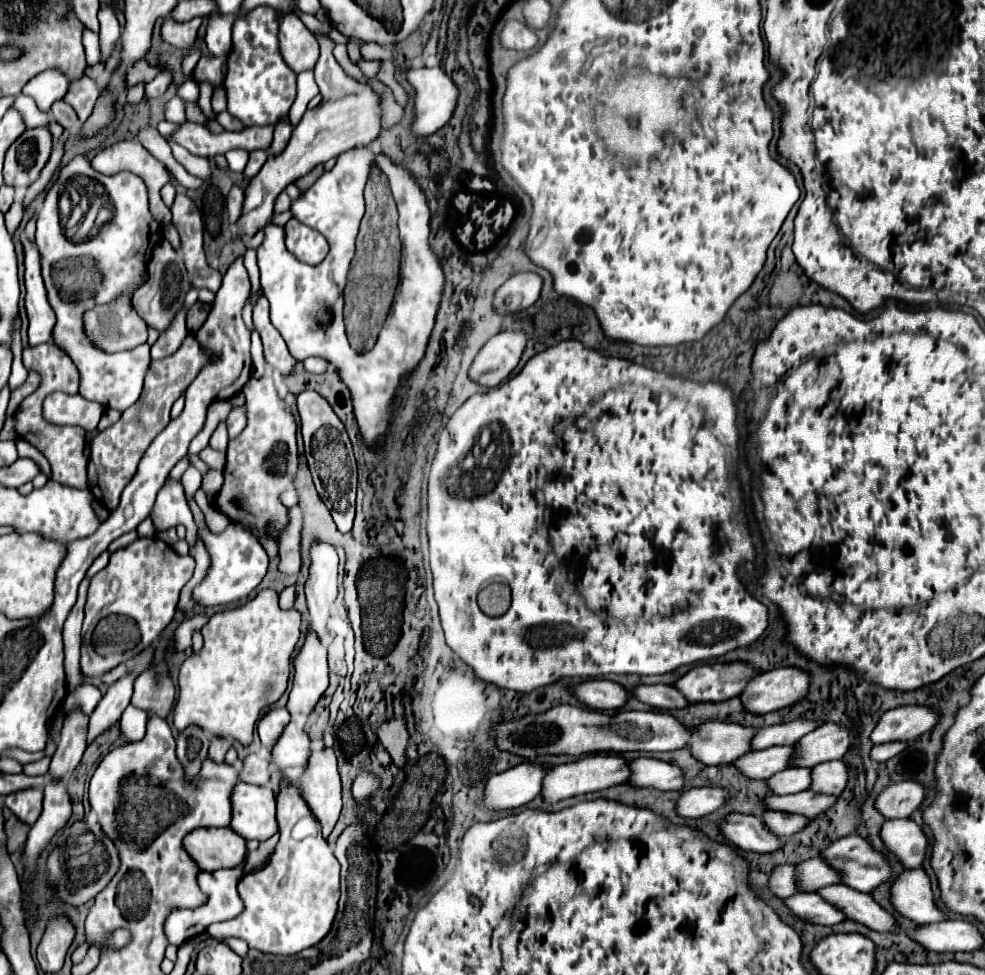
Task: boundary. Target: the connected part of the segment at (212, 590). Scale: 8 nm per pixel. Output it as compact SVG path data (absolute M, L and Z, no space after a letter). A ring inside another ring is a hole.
M194 498L188 501L189 508L195 516L195 524L197 524L197 534L199 540L203 538L207 554L209 554L209 568L205 578L193 588L193 602L203 606L203 608L211 608L211 606L225 606L231 602L237 602L241 598L247 598L263 580L265 572L267 572L267 564L269 564L269 556L265 552L265 548L261 546L261 542L257 540L257 536L253 534L253 530L241 522L231 522L221 534L213 534L203 522L203 512Z

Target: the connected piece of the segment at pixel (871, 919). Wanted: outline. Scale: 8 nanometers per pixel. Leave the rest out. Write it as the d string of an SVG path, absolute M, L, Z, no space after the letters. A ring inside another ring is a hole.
M831 884L819 888L817 894L823 896L825 902L839 908L847 920L855 920L877 932L897 930L893 916L887 910L883 910L871 896L857 892L855 888L847 888L845 884Z

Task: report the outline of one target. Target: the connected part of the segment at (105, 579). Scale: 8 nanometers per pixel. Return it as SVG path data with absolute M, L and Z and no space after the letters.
M137 538L133 544L129 544L127 548L121 548L117 552L111 554L111 560L107 564L107 568L103 568L101 572L97 572L93 578L91 578L91 584L89 584L89 592L87 592L87 602L85 602L85 622L83 622L83 644L81 644L81 668L83 668L83 674L85 676L101 676L105 674L107 670L115 668L117 664L121 662L127 662L131 660L131 656L137 656L139 652L143 652L143 648L147 648L147 644L153 644L159 636L159 632L168 626L173 620L176 613L177 602L179 602L179 592L181 588L189 582L191 574L193 574L193 568L195 568L195 560L187 554L187 556L179 556L173 552L173 548L169 544L165 544L163 540L159 538Z

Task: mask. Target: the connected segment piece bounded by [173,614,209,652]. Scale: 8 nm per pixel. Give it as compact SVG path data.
M201 614L201 616L195 616L195 618L191 618L191 620L183 620L183 622L177 626L177 630L173 632L175 652L181 652L181 650L189 648L189 646L191 646L191 636L193 636L193 632L195 632L195 630L199 632L207 620L209 620L209 618L203 616L203 614Z

